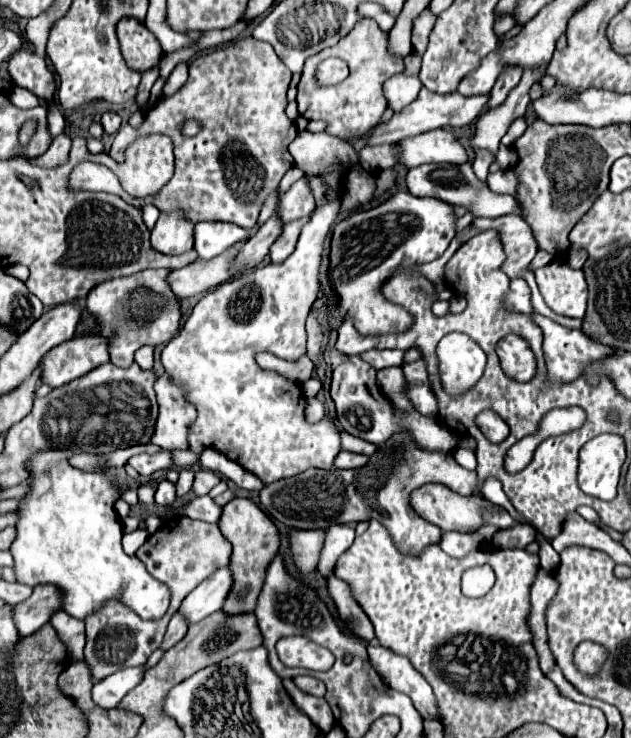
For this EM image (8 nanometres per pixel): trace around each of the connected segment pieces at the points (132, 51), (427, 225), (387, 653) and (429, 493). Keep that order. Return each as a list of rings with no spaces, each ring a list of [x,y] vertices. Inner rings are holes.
[[[122,18],[116,26],[116,32],[122,54],[134,70],[146,72],[162,58],[162,48],[158,46],[158,40],[154,38],[154,34],[150,34],[150,30],[146,30],[140,20]]]
[[[396,192],[392,194],[386,202],[370,208],[370,210],[362,210],[362,212],[354,212],[352,216],[348,216],[346,220],[338,222],[334,226],[334,234],[332,234],[332,244],[330,244],[330,282],[332,282],[332,288],[336,290],[336,294],[340,296],[340,308],[342,308],[342,316],[354,316],[354,322],[356,322],[356,328],[360,334],[384,334],[384,332],[398,332],[398,330],[406,330],[410,328],[410,314],[406,314],[406,310],[402,310],[400,306],[394,306],[392,302],[386,302],[386,298],[380,296],[380,286],[382,282],[386,282],[386,278],[390,276],[390,270],[398,268],[398,266],[408,266],[408,264],[414,264],[414,262],[430,262],[430,260],[436,260],[438,256],[442,256],[442,252],[448,248],[450,240],[456,236],[456,208],[448,202],[440,202],[436,198],[418,198],[418,196],[412,196],[408,192]]]
[[[368,644],[368,656],[374,662],[376,670],[394,686],[394,690],[402,690],[414,702],[414,708],[420,712],[424,720],[440,720],[440,708],[432,686],[412,668],[406,656],[400,656],[384,646]]]
[[[426,484],[412,492],[414,510],[440,530],[474,532],[482,526],[478,510],[488,506],[486,500],[474,496],[454,494],[450,488],[440,484]]]

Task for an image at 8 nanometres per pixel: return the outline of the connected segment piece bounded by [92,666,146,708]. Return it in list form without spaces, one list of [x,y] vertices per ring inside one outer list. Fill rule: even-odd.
[[[134,666],[134,668],[122,668],[114,674],[110,674],[108,678],[104,678],[102,682],[96,682],[92,688],[92,698],[98,706],[102,708],[116,708],[120,704],[120,700],[132,690],[136,688],[142,678],[144,678],[146,666]]]

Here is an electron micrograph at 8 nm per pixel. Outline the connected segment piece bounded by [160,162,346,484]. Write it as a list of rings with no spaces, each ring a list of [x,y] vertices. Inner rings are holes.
[[[332,164],[320,174],[326,190],[326,200],[318,210],[312,212],[308,224],[302,228],[296,250],[282,264],[268,264],[264,268],[252,268],[246,274],[220,284],[216,290],[202,296],[194,306],[192,316],[186,320],[184,328],[172,338],[160,360],[170,376],[170,380],[184,388],[184,398],[196,406],[196,420],[188,432],[188,444],[194,454],[202,454],[206,448],[214,448],[226,454],[230,460],[244,466],[248,472],[256,474],[264,484],[272,484],[282,478],[292,478],[308,468],[332,468],[340,448],[340,430],[334,418],[328,413],[320,422],[306,422],[306,398],[298,382],[278,374],[260,370],[254,362],[256,352],[272,352],[284,360],[296,362],[306,354],[306,318],[312,302],[318,298],[320,290],[320,266],[322,252],[330,240],[332,226],[340,212],[344,194],[344,166]]]

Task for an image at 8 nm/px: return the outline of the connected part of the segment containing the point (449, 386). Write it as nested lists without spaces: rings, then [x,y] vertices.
[[[448,334],[436,348],[440,360],[440,378],[448,394],[458,396],[478,382],[486,366],[486,354],[466,334]]]

